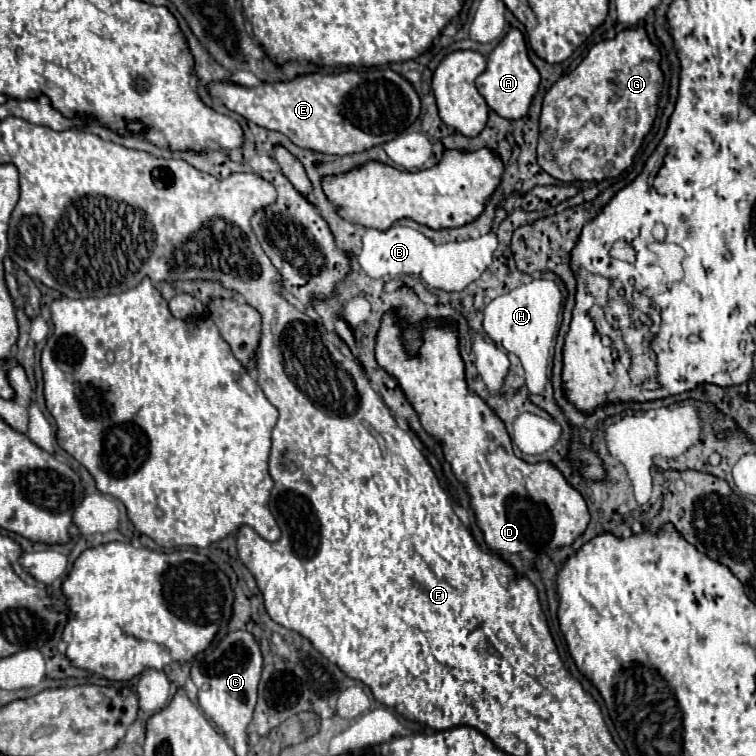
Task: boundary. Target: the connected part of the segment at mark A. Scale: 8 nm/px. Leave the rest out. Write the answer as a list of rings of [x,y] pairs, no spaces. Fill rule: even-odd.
[[[516,28],[508,30],[508,34],[498,42],[498,46],[488,56],[486,70],[476,78],[476,86],[478,86],[480,94],[486,98],[488,106],[498,116],[508,118],[508,120],[518,120],[518,118],[526,116],[528,106],[538,90],[538,84],[540,84],[540,74],[528,58],[528,50],[526,50],[522,32]]]

